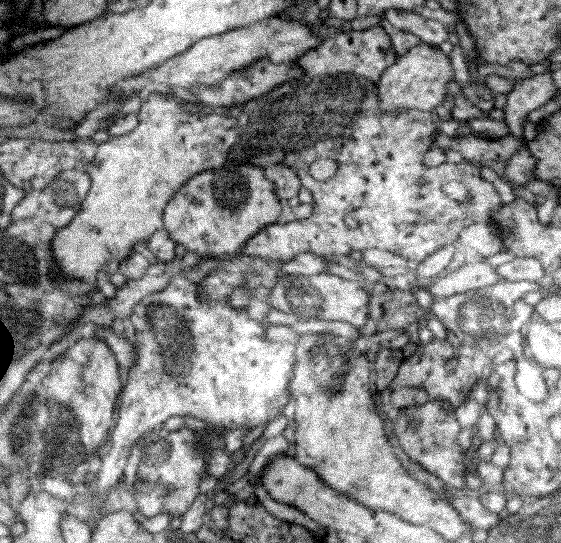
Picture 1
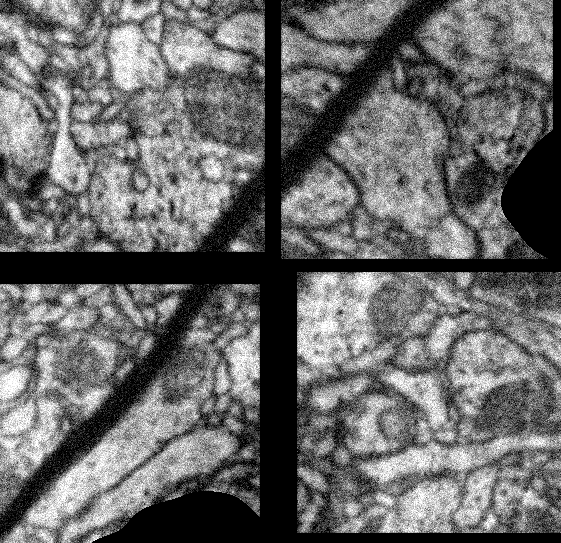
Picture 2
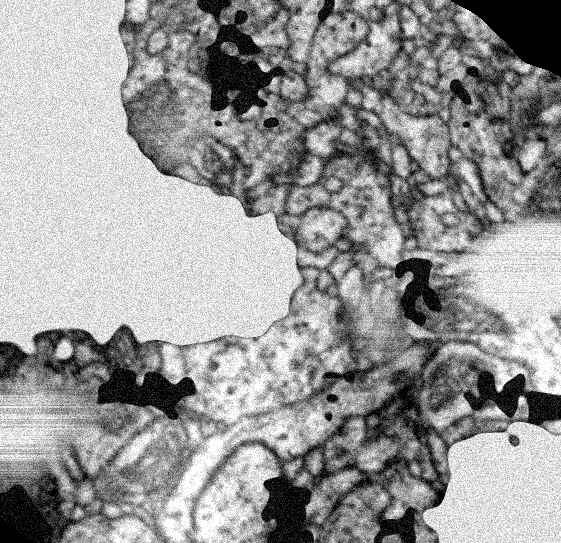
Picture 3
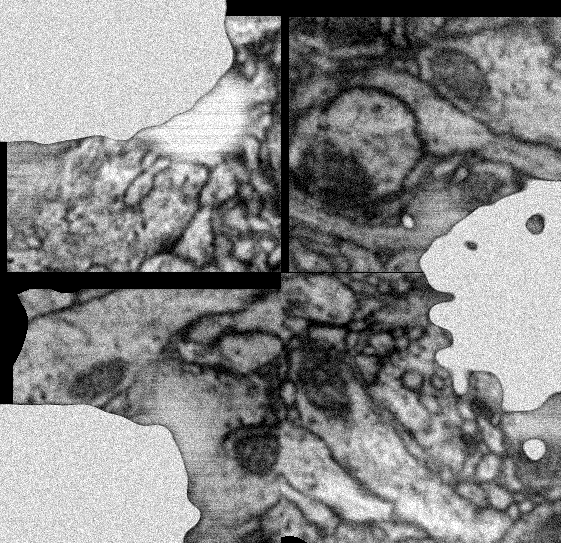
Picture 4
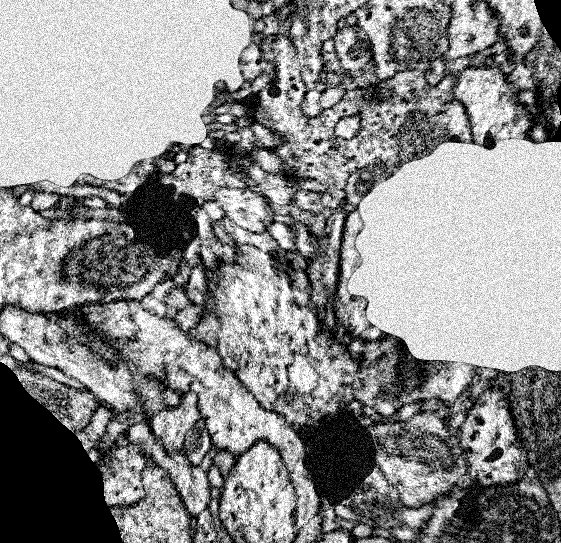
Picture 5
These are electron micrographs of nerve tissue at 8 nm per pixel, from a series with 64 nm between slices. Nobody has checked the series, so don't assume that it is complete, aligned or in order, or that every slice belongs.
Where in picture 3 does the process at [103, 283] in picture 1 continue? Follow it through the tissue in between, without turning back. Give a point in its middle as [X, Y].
[99, 419]

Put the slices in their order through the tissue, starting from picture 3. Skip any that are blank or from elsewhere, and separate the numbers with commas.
3, 5, 4, 2, 1

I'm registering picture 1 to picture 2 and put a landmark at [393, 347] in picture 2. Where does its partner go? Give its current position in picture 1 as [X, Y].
[170, 375]

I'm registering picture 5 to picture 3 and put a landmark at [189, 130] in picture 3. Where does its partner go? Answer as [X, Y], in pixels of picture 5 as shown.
[390, 154]

